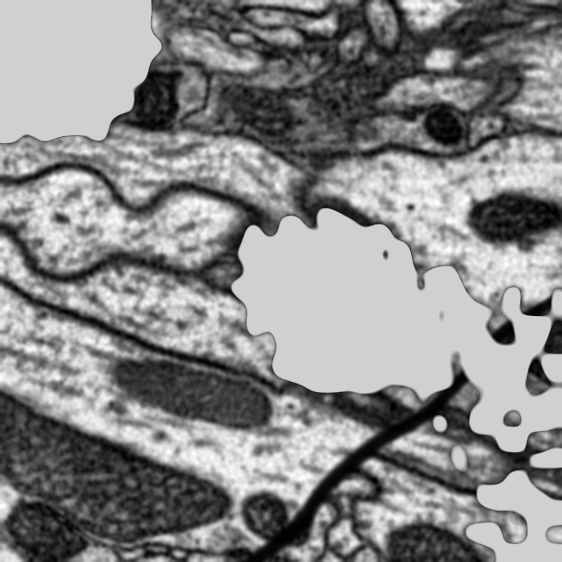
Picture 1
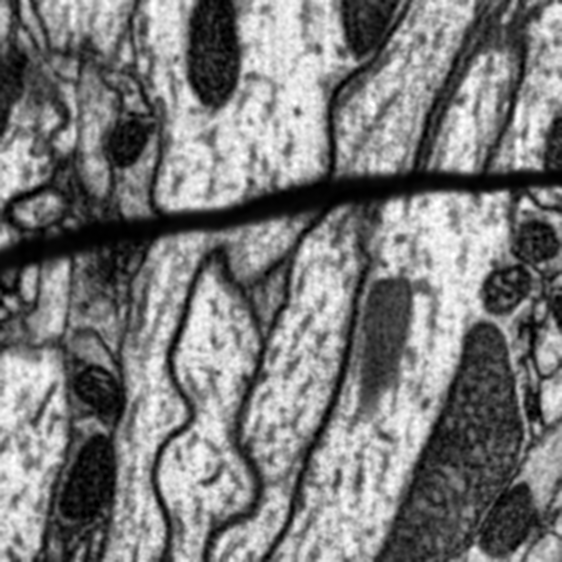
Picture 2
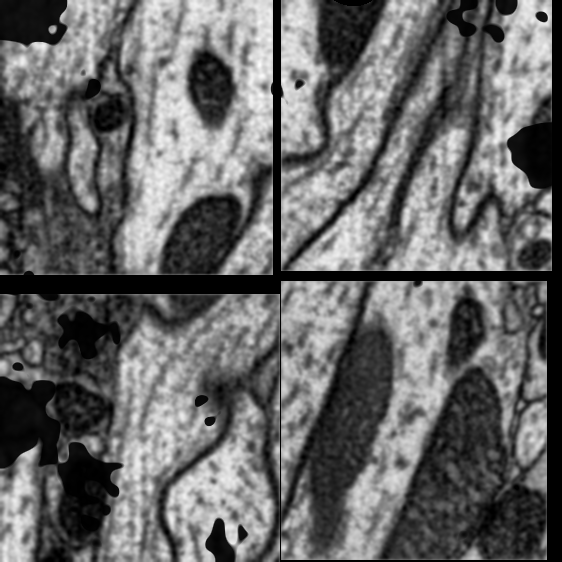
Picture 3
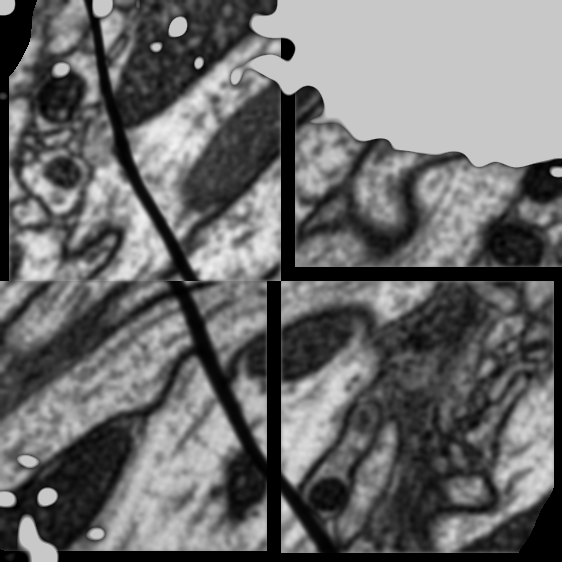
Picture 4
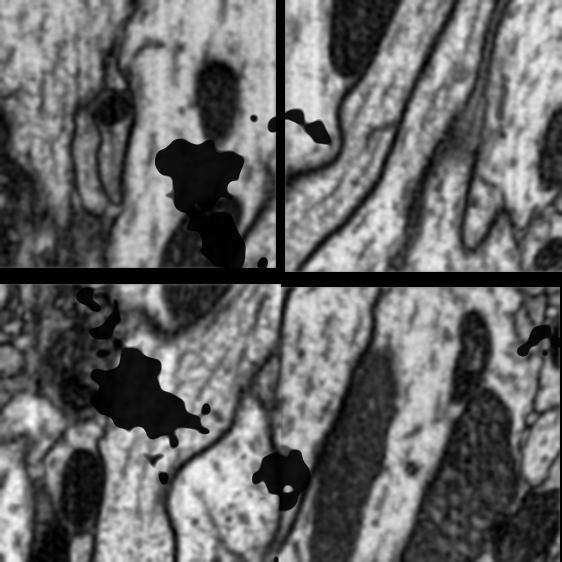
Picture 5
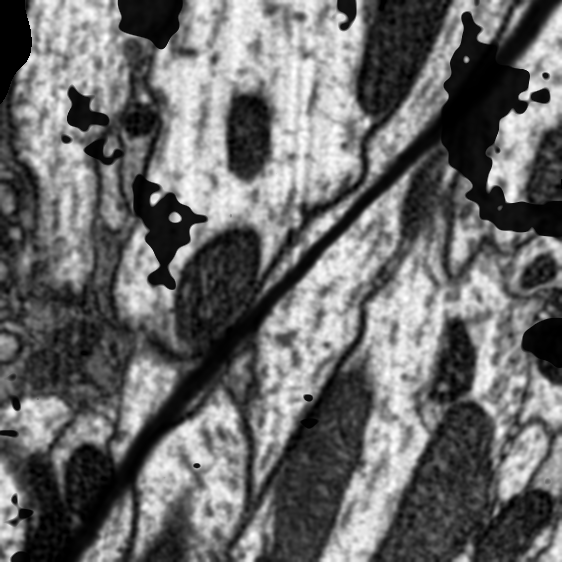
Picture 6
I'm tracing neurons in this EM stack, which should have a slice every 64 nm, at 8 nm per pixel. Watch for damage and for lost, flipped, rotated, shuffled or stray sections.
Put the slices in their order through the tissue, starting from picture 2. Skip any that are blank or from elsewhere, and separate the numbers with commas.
2, 1, 4, 3, 5, 6

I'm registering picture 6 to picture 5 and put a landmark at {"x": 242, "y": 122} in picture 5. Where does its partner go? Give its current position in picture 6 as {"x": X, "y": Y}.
{"x": 272, "y": 145}

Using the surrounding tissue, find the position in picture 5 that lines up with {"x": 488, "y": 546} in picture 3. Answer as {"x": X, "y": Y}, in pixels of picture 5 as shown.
{"x": 500, "y": 553}

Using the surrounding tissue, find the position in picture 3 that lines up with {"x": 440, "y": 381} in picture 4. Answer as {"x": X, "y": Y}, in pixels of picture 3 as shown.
{"x": 66, "y": 259}

